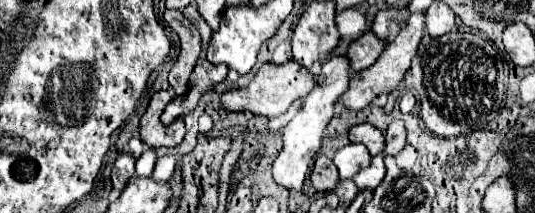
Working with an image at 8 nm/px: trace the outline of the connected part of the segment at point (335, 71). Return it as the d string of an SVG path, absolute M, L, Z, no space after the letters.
M332 56L322 64L322 74L318 76L318 88L314 88L304 98L298 114L282 130L284 148L282 148L282 152L278 154L278 158L274 160L274 166L272 166L272 176L274 176L274 182L278 186L282 186L286 190L302 190L308 168L310 168L312 160L316 158L316 154L320 150L322 132L324 132L326 124L330 122L330 118L334 116L334 104L336 104L338 96L342 92L346 92L346 88L348 88L350 74L352 74L352 68L350 68L348 56Z

